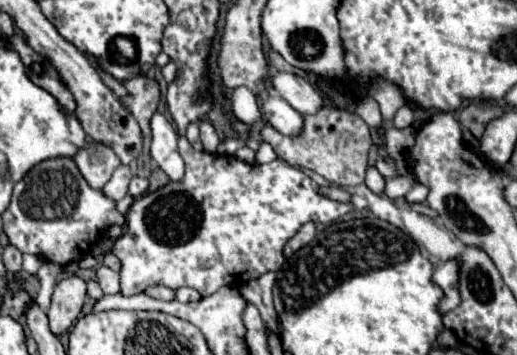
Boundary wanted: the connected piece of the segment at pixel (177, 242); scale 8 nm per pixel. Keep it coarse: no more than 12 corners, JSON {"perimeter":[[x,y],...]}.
{"perimeter":[[178,140],[186,172],[134,200],[122,294],[218,288],[284,264],[350,204],[288,162]]}

